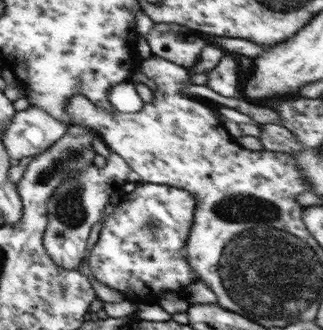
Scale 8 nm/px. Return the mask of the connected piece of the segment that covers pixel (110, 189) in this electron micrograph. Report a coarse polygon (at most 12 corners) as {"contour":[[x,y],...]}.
{"contour":[[111,152],[65,179],[46,203],[44,247],[77,269],[92,228],[131,167]]}

